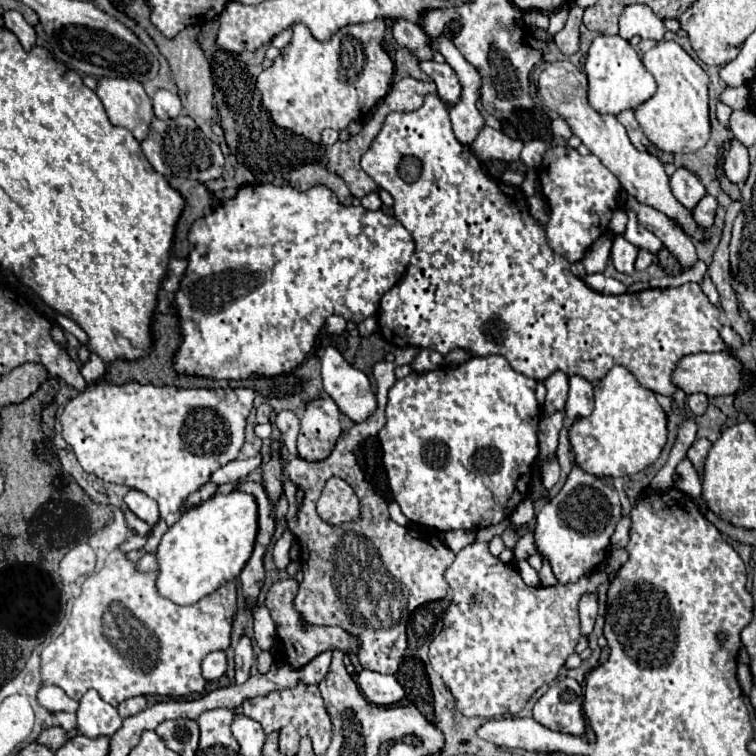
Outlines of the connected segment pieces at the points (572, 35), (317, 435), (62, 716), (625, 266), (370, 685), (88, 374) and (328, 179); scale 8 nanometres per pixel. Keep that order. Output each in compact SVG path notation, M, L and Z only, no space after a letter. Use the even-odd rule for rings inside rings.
M572 5L569 10L569 20L565 24L565 28L553 38L555 44L559 46L559 50L565 54L565 56L571 56L579 50L580 46L580 26L582 24L582 18L584 15L584 9Z
M331 398L311 400L301 416L301 428L297 438L297 452L307 462L325 460L339 440L341 412Z
M57 712L55 718L57 718L57 724L59 724L61 728L65 728L67 732L77 728L77 716L75 716L75 714L69 714L69 712Z
M617 236L611 248L611 262L617 268L617 272L623 272L623 274L635 272L633 264L635 264L637 252L639 250L635 246L629 246L629 242L625 242L623 236Z
M365 668L357 674L357 686L361 688L363 696L369 702L379 704L379 706L397 704L405 696L405 690L397 682L397 678L387 676L387 674L379 674L373 670L365 670Z
M89 354L89 362L85 362L83 366L81 366L81 374L83 374L83 378L85 378L85 382L87 384L91 384L91 382L95 382L97 378L101 378L103 374L105 374L105 362L97 356L97 354Z
M307 164L307 166L301 166L297 170L291 172L289 176L289 184L295 188L295 190L309 190L313 186L327 186L329 190L335 192L337 200L343 204L343 206L349 206L353 196L351 192L347 190L343 178L339 178L337 174L331 174L327 168L323 168L321 164Z

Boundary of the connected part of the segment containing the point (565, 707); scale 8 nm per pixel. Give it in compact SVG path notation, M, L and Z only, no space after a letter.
M555 682L535 702L533 718L549 730L563 734L585 734L583 690L577 682Z

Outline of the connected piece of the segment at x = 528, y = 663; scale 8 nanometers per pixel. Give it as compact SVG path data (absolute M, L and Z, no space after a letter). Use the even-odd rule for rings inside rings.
M473 542L457 552L455 562L445 570L445 580L449 584L451 602L443 616L443 630L429 644L431 666L451 690L455 708L461 710L461 714L501 718L507 714L519 714L545 680L551 684L557 678L567 656L575 652L581 636L577 610L579 598L585 592L595 592L597 586L607 580L607 574L595 572L589 574L589 578L581 578L581 582L565 586L557 584L549 588L531 588L521 580L511 562L501 562L499 556L489 552L487 542Z

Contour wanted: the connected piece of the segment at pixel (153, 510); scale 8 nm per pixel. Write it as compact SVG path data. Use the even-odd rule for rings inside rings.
M131 490L125 496L125 504L131 508L131 512L135 512L141 520L149 522L149 526L153 526L159 520L159 510L157 510L157 502L153 498L149 498L147 494L139 492L139 490Z

